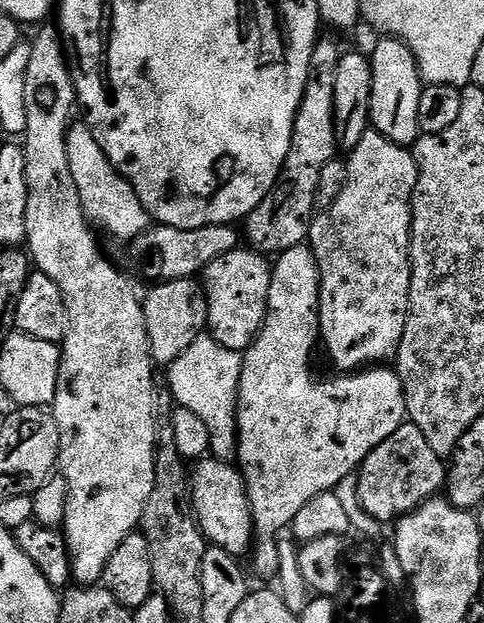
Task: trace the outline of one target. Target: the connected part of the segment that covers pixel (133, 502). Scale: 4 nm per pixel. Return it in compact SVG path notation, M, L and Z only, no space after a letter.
M43 25L38 28L35 40L30 40L31 54L29 65L25 72L25 113L27 114L27 128L25 138L21 146L25 153L25 177L29 189L29 205L25 205L25 233L27 241L26 250L29 259L38 270L43 271L53 281L57 281L57 289L61 289L61 297L65 297L65 309L67 310L67 336L61 344L59 357L59 376L57 377L57 393L53 404L53 414L59 430L59 467L61 477L67 483L67 504L65 505L65 517L63 518L62 533L67 540L69 557L71 558L71 577L79 585L95 585L107 572L107 566L111 563L113 553L117 553L117 545L125 541L127 535L132 534L143 522L143 510L145 501L149 501L149 493L153 493L153 481L155 480L155 453L157 440L155 428L157 426L157 414L155 415L155 375L151 372L153 360L151 346L147 336L147 326L143 316L143 304L140 292L135 292L135 287L99 252L99 243L95 240L96 232L89 222L87 214L83 212L81 205L81 193L77 193L77 181L73 181L73 169L69 169L69 161L73 157L73 151L67 148L67 122L71 119L71 110L77 107L75 93L75 81L71 78L71 69L68 56L65 54L62 38L58 26Z

